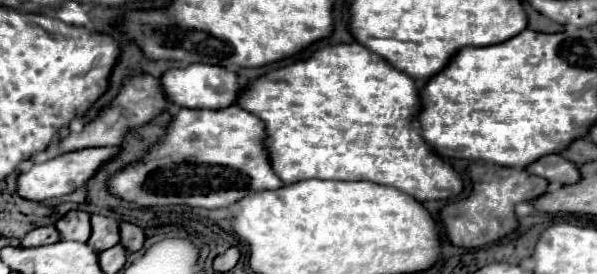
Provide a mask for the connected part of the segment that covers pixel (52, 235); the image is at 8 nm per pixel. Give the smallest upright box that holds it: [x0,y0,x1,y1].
[21,226,59,248]

